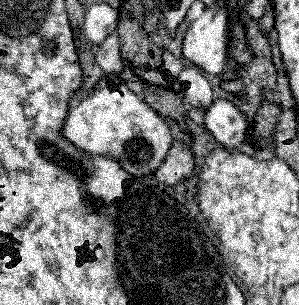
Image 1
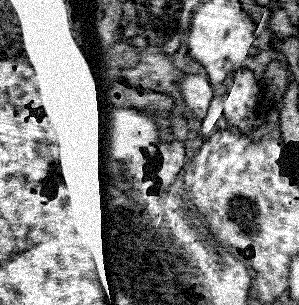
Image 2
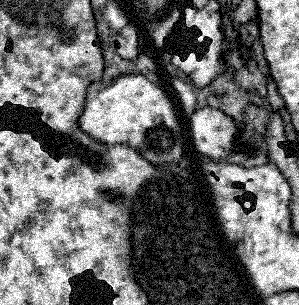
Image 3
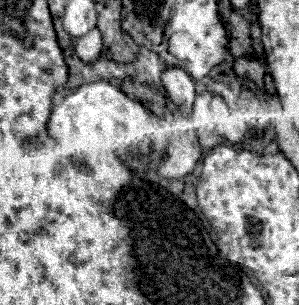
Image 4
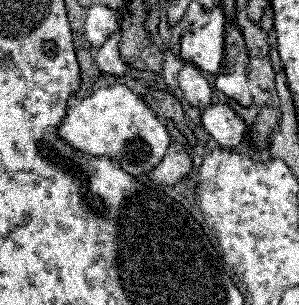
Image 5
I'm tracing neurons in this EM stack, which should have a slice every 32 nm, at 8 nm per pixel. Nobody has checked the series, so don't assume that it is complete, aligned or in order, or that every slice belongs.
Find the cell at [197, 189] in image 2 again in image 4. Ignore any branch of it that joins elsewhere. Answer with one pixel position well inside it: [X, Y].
[265, 229]

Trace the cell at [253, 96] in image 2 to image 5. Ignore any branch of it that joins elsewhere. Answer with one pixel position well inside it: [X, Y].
[223, 124]

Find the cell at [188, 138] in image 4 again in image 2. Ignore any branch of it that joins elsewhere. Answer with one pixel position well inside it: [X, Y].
[169, 163]

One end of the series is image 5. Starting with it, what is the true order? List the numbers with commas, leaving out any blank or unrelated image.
5, 1, 3, 4, 2

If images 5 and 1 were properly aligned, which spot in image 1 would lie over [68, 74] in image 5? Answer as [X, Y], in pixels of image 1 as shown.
[68, 74]

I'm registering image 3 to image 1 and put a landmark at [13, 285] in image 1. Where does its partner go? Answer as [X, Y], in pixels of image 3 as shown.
[21, 280]

